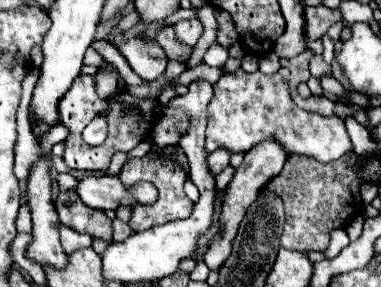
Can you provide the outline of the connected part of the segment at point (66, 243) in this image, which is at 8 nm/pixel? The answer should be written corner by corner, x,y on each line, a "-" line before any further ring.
60,226
60,238
62,238
62,248
66,254
72,254
76,252
78,248
88,248
92,246
92,236
88,234
78,234
74,232
72,228
66,228
66,226

